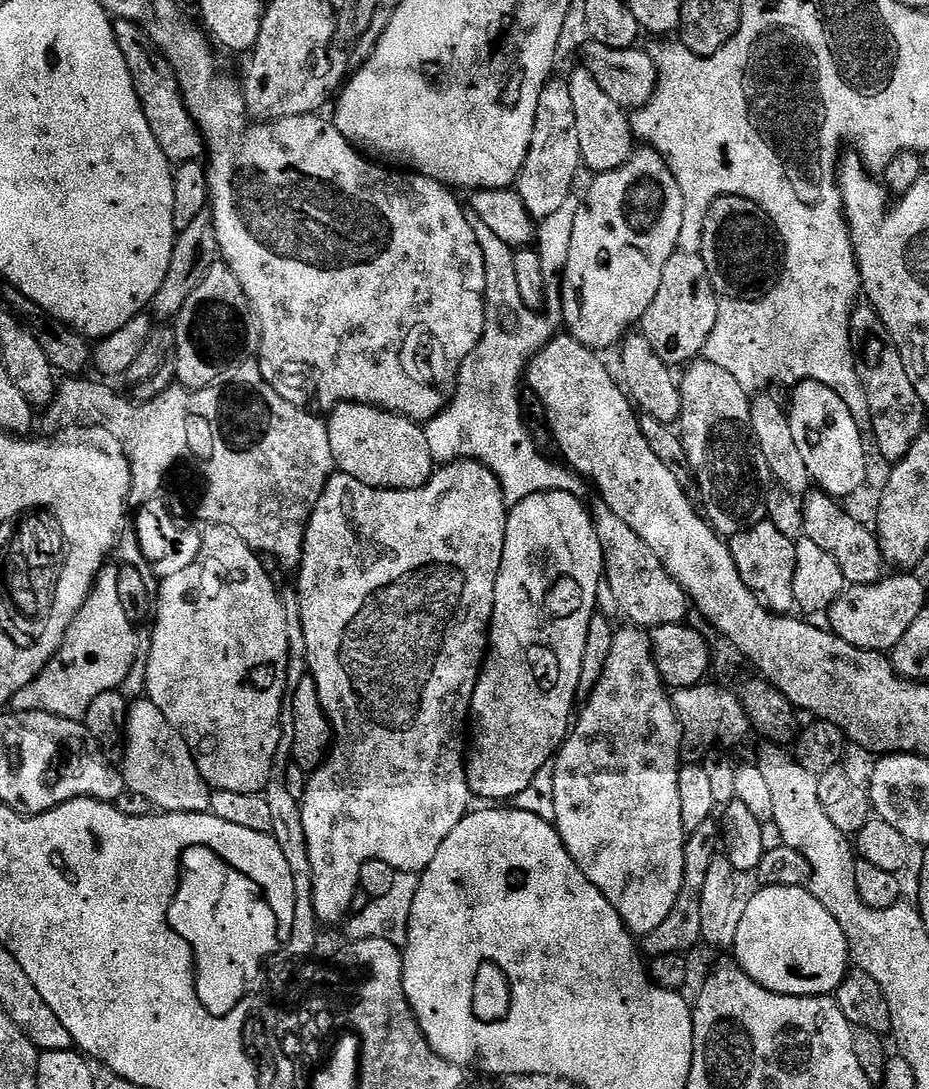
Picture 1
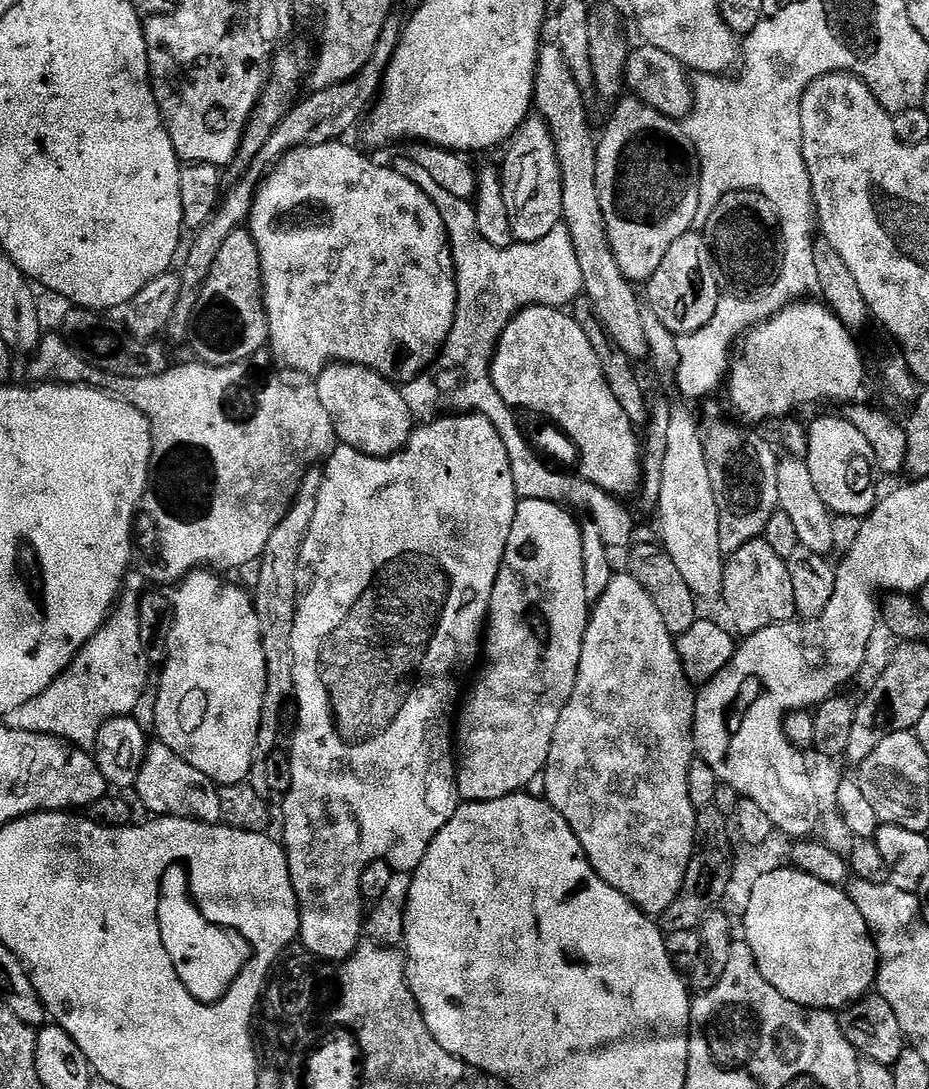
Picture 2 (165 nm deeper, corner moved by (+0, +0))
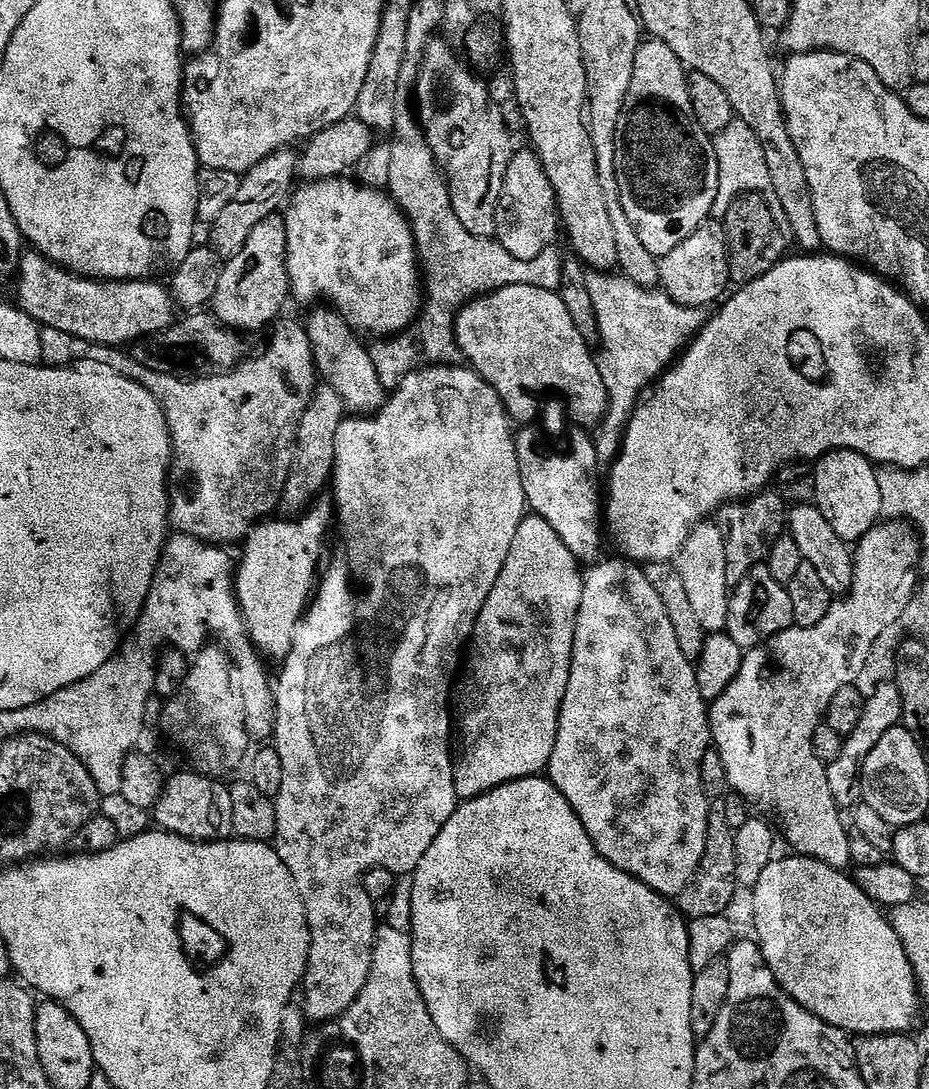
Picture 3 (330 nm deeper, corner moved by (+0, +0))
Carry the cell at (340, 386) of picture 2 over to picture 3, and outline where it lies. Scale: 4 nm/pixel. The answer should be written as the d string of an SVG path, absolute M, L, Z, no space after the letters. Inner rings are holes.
M331 306L316 308L306 319L308 337L312 347L312 357L316 363L316 371L323 383L329 384L334 390L338 390L340 397L344 399L345 409L349 413L356 414L363 402L364 396L360 388L381 387L378 371L371 361L369 349L363 344L361 337L355 328L351 328L340 313Z

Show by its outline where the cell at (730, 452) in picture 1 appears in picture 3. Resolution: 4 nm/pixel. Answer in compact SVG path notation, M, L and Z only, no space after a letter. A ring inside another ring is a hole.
M779 491L757 492L747 502L734 502L719 513L718 523L726 542L726 582L735 586L767 561L774 542L786 532L786 501Z

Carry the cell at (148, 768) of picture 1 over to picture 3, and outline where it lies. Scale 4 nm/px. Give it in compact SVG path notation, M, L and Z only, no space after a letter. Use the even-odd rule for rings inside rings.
M195 770L176 772L164 781L164 793L154 809L154 820L165 832L172 832L197 844L213 844L233 835L234 809L230 803L230 787L223 779L202 776Z

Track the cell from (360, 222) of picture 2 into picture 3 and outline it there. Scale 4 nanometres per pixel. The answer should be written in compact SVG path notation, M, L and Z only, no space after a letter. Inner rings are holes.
M337 178L334 180L314 180L305 183L304 188L297 187L286 211L283 213L286 226L286 242L288 243L288 282L293 297L300 300L316 300L319 296L325 296L325 301L330 302L340 316L357 333L369 332L372 338L393 337L404 329L411 328L417 323L422 312L422 269L416 255L416 239L412 236L412 228L408 225L408 219L404 217L404 211L398 207L387 191L367 186L358 186L355 179Z

